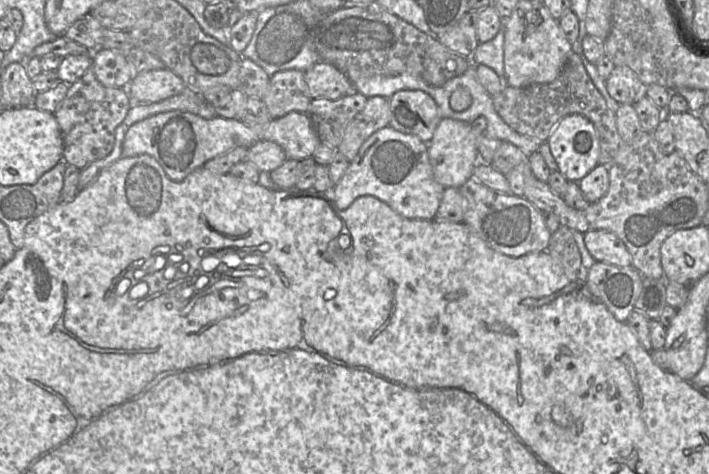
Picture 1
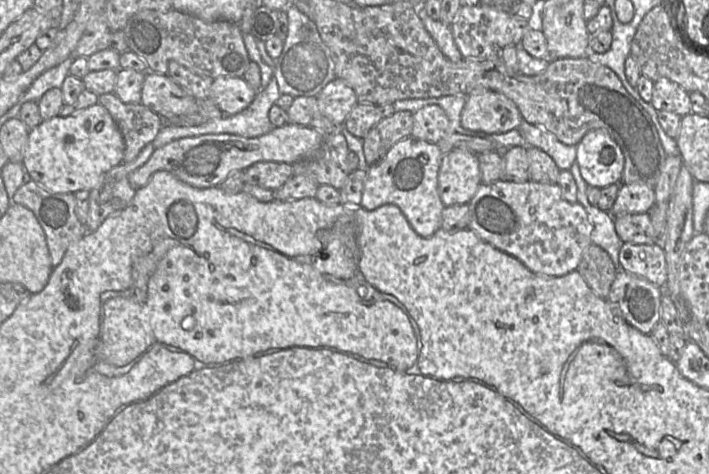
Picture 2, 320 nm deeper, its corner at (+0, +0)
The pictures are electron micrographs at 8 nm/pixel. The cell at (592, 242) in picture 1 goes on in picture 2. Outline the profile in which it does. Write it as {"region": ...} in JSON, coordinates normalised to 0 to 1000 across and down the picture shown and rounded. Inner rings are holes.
{"region":[[[880,511],[873,530],[873,553],[883,574],[908,586],[929,608],[938,603],[941,561],[932,513]]]}

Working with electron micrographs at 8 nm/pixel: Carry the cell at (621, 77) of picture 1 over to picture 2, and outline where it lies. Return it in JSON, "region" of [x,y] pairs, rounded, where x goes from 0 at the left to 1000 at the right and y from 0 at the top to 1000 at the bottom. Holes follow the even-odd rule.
{"region":[[[941,165],[922,171],[917,217],[927,234],[944,234],[961,247],[976,238],[972,194]]]}

